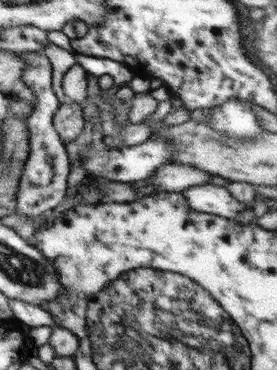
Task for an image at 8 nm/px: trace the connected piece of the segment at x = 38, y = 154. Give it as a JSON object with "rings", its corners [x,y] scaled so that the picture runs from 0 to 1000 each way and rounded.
{"rings":[[[90,141],[69,143],[69,149],[101,170],[79,219],[87,230],[105,230],[126,246],[134,281],[101,322],[116,365],[108,373],[108,430],[94,438],[94,457],[72,489],[58,576],[90,584],[90,589],[119,592],[155,581],[177,565],[199,576],[220,568],[227,543],[249,524],[245,489],[260,446],[238,389],[195,338],[195,314],[217,295],[217,273],[191,243],[195,181],[184,162],[152,141]]]}

